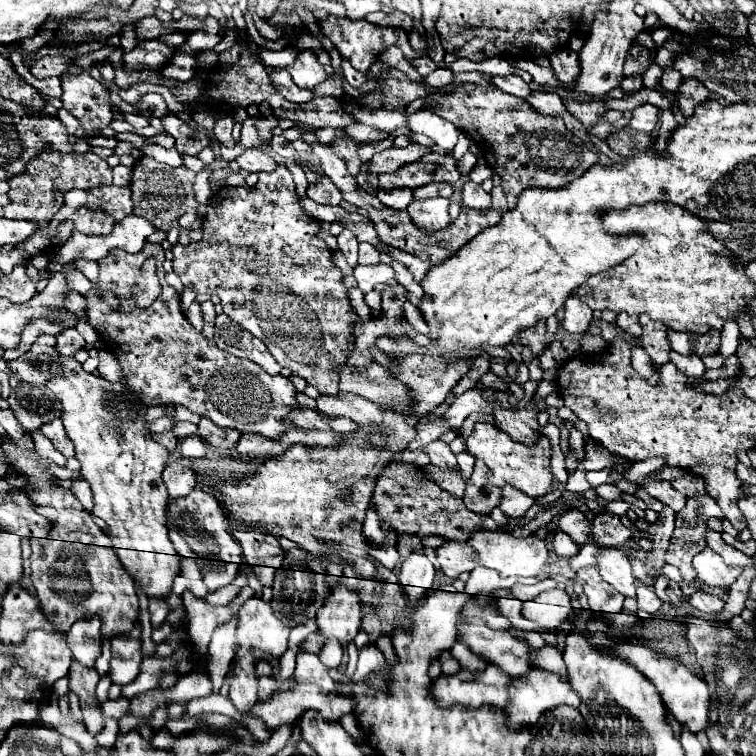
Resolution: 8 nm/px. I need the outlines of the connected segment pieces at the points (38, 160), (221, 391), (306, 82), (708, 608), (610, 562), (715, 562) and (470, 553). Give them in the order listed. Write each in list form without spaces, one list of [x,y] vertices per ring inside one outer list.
[[[42,153],[40,157],[34,157],[28,165],[26,171],[10,179],[10,191],[8,197],[12,199],[10,205],[4,207],[4,215],[8,219],[28,219],[36,221],[38,225],[46,225],[56,211],[62,205],[62,197],[56,197],[52,189],[92,189],[92,187],[102,187],[112,183],[112,169],[110,165],[100,159],[94,153],[84,153],[84,155],[60,155],[60,153]]]
[[[146,243],[144,249],[140,253],[126,253],[122,249],[112,249],[108,253],[108,257],[104,257],[104,261],[100,261],[100,287],[114,291],[116,295],[120,295],[122,301],[122,309],[114,311],[112,307],[108,307],[104,301],[98,299],[98,289],[90,289],[86,295],[86,309],[88,309],[88,321],[90,325],[96,329],[96,333],[104,339],[106,349],[112,351],[124,371],[124,383],[126,387],[144,403],[144,405],[184,405],[186,409],[190,409],[196,415],[204,415],[212,421],[216,421],[216,425],[220,427],[230,427],[236,429],[240,433],[256,433],[256,435],[264,435],[268,439],[280,439],[286,431],[292,429],[300,429],[302,427],[294,425],[290,413],[300,409],[300,403],[296,399],[296,389],[292,385],[290,379],[282,377],[282,375],[268,375],[260,365],[256,365],[254,361],[248,359],[240,359],[234,357],[226,351],[220,351],[216,347],[214,341],[206,339],[200,331],[196,331],[182,313],[180,309],[180,293],[176,293],[170,285],[162,283],[162,295],[146,309],[140,309],[134,299],[132,293],[136,289],[136,275],[140,273],[140,267],[144,263],[146,257],[154,257],[156,259],[156,267],[158,267],[158,277],[160,281],[164,281],[164,249],[162,245],[152,245]]]
[[[300,51],[290,71],[292,81],[302,89],[314,89],[318,83],[324,81],[324,65],[316,59],[314,51]]]
[[[704,591],[694,593],[694,595],[688,599],[688,603],[690,603],[692,607],[696,607],[698,611],[702,611],[702,613],[718,613],[718,611],[722,611],[722,607],[724,607],[724,601],[722,601],[722,599],[712,597],[712,595],[704,593]]]
[[[602,549],[598,555],[598,567],[604,581],[608,581],[624,597],[636,597],[634,573],[630,559],[620,549]]]
[[[706,547],[704,551],[700,551],[696,557],[694,557],[694,569],[696,569],[696,575],[702,583],[706,583],[708,587],[716,587],[716,585],[730,585],[738,579],[740,575],[740,569],[736,567],[728,567],[724,563],[724,559],[712,551],[710,547]]]
[[[444,543],[436,549],[436,559],[442,573],[450,579],[458,579],[462,573],[470,573],[480,565],[476,549],[468,543]]]

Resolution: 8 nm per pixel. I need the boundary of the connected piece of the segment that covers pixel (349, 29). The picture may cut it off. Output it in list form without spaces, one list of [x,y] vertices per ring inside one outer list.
[[[328,17],[326,27],[322,27],[320,31],[322,31],[322,35],[326,35],[326,37],[332,41],[332,45],[338,49],[340,57],[342,57],[342,59],[348,59],[348,61],[352,63],[352,67],[354,67],[356,71],[361,71],[362,73],[366,73],[366,71],[370,69],[372,61],[376,59],[376,53],[380,53],[380,49],[386,49],[386,47],[390,47],[390,45],[400,47],[400,49],[404,51],[406,59],[420,57],[420,53],[414,51],[414,49],[410,47],[406,31],[396,29],[396,27],[378,27],[378,25],[372,25],[372,23],[364,21],[364,19],[352,21],[352,19]]]

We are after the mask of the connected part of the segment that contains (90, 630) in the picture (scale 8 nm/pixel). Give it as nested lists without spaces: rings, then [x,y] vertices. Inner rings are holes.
[[[88,617],[76,621],[66,633],[66,641],[74,653],[74,659],[82,665],[94,665],[100,657],[100,617]]]

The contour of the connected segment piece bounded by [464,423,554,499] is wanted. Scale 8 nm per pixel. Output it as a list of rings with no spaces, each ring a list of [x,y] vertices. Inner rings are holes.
[[[476,423],[474,433],[464,443],[466,443],[468,453],[482,459],[492,469],[490,481],[496,487],[512,485],[514,489],[526,493],[532,499],[540,499],[540,497],[544,497],[546,493],[552,491],[552,483],[554,483],[554,475],[552,475],[552,469],[550,469],[552,445],[550,445],[548,437],[542,435],[534,445],[524,445],[524,443],[510,439],[506,433],[498,431],[490,423]]]

